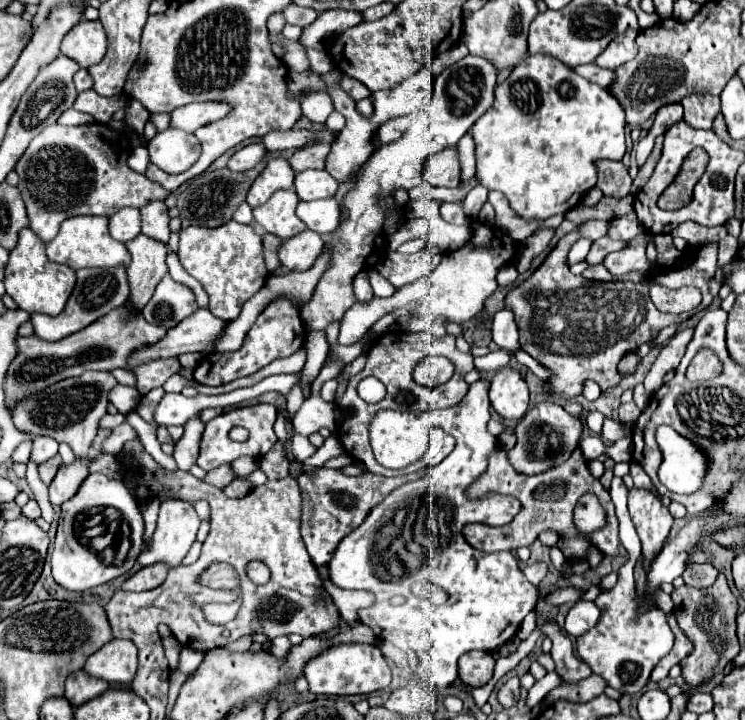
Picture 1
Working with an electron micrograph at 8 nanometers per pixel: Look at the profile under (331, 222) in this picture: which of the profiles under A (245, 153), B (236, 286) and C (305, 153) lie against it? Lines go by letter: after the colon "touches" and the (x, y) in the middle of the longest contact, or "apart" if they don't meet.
A: apart
B: apart
C: apart

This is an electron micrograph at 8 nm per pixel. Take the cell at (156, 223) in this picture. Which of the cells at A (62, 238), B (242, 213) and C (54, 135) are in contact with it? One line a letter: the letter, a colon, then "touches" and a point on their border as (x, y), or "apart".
A: apart
B: apart
C: touches (149, 202)

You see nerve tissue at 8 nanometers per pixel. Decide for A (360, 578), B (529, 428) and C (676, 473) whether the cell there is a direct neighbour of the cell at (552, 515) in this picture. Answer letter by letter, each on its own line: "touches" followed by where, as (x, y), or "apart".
A: touches (493, 493)
B: touches (540, 472)
C: apart

